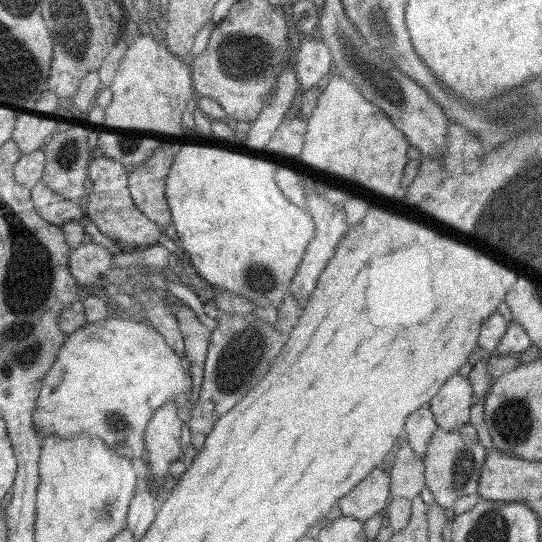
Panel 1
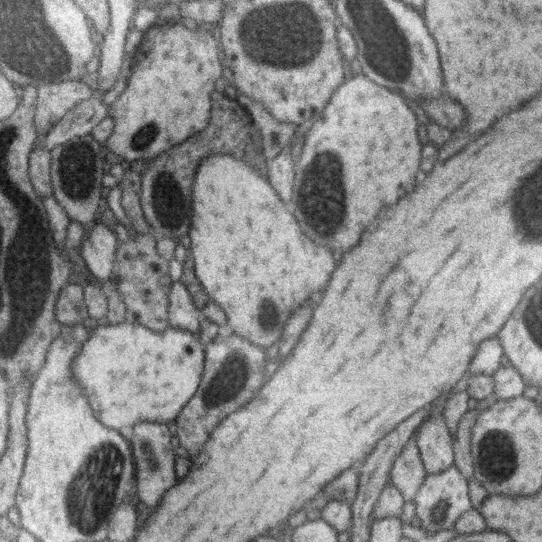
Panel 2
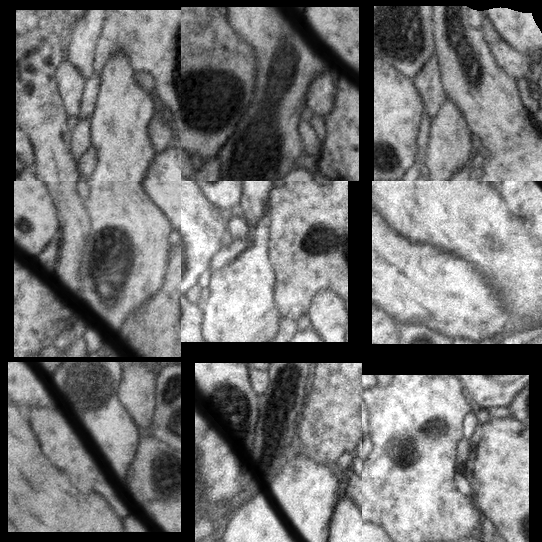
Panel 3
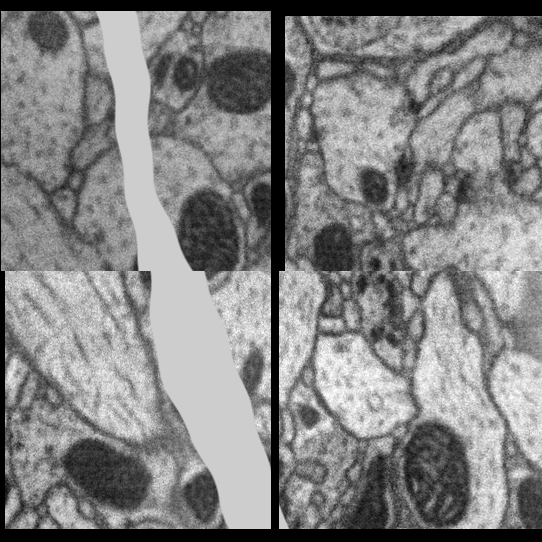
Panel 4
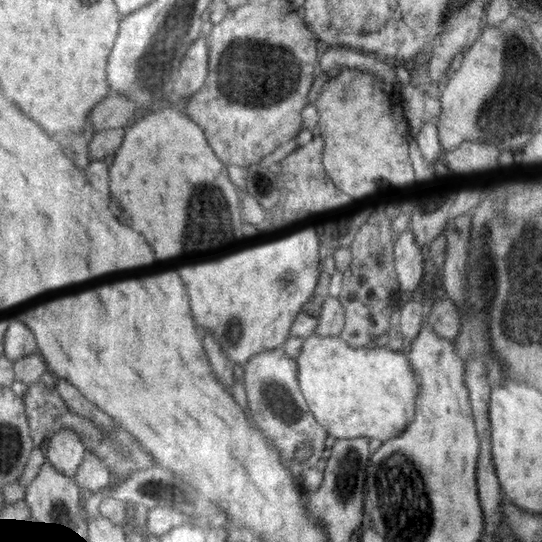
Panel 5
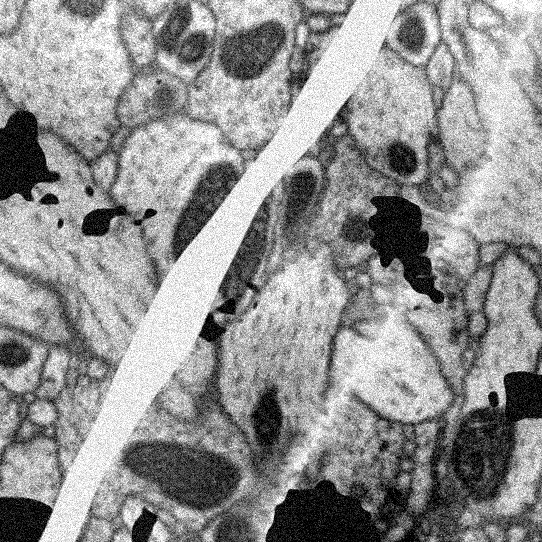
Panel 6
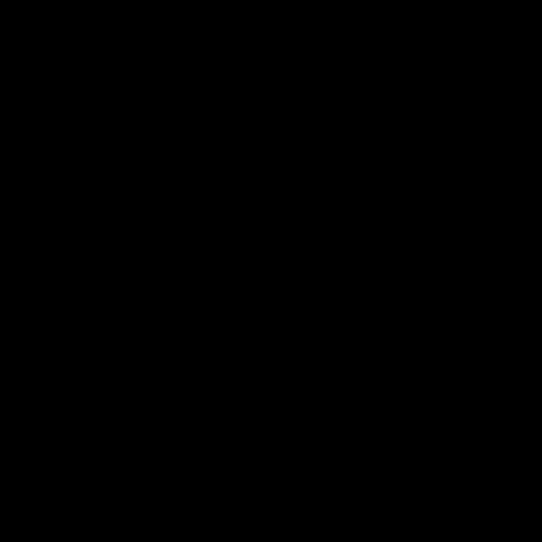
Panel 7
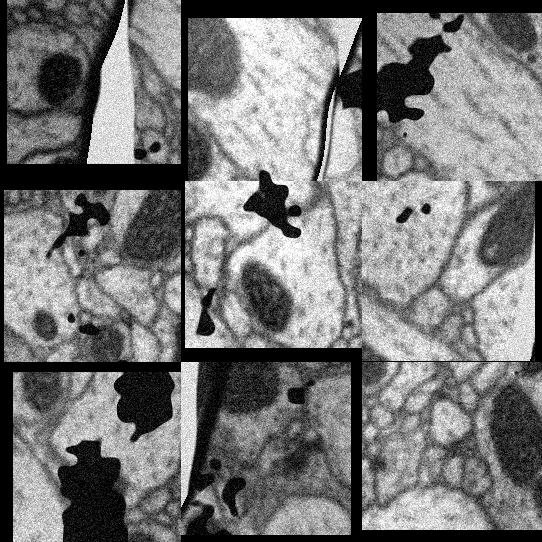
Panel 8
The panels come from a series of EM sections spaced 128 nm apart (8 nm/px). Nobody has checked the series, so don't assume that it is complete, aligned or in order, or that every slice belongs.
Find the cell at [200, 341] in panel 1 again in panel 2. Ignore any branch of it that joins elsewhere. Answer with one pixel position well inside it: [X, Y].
[182, 315]

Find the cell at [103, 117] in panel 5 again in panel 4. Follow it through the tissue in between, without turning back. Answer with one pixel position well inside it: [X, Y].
[98, 93]

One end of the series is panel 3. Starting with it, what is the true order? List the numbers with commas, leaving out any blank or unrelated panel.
3, 6, 4, 5, 2, 8, 1

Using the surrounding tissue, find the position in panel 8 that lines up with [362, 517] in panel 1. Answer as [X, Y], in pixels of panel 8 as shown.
[386, 172]

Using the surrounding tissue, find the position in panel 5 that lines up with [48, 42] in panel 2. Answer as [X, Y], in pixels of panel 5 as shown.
[489, 97]

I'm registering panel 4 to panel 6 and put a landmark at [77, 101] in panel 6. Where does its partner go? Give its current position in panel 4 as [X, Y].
[44, 141]

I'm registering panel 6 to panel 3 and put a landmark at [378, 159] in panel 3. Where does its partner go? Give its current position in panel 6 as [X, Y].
[394, 160]

